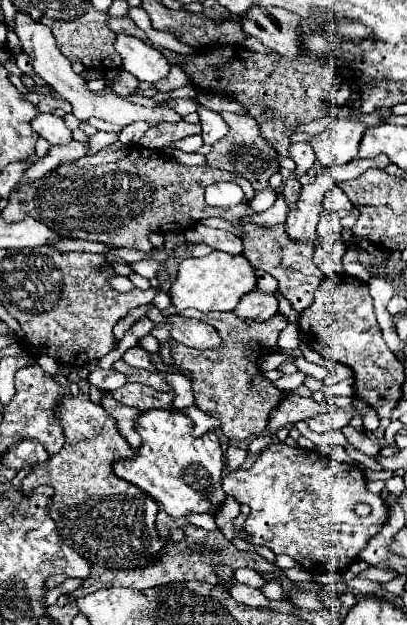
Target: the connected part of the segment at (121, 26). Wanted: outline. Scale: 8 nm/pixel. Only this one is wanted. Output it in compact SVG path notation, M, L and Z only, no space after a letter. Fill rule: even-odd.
M121 17L121 19L109 19L109 27L115 31L115 33L125 33L125 35L133 35L141 41L145 41L147 45L151 45L151 41L147 39L147 35L129 19L129 17Z

